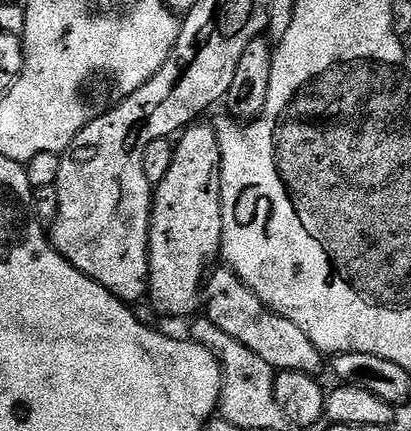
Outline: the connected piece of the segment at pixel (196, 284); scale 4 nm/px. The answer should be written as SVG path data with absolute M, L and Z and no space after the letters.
M196 122L183 129L174 141L173 166L165 178L154 185L151 197L151 229L149 230L149 278L147 290L149 303L163 316L194 317L201 308L201 293L208 275L207 259L218 257L223 246L223 211L219 193L219 167L221 150L214 127L209 123Z

